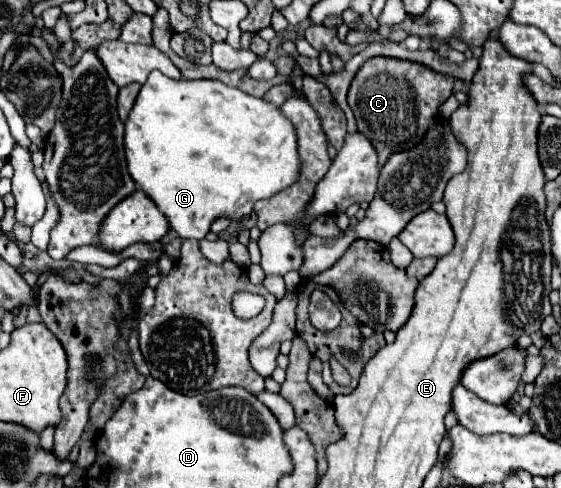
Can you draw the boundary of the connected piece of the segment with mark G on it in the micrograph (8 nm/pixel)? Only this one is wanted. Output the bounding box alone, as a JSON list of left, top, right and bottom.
[126,72,300,240]

